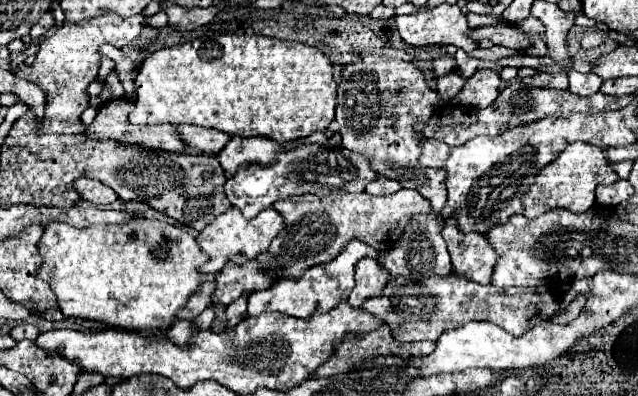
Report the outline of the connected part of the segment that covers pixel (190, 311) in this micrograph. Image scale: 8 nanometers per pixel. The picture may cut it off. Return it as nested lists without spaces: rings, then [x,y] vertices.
[[[205,281],[205,283],[201,283],[199,291],[187,301],[187,305],[177,313],[177,317],[179,317],[179,319],[195,319],[205,307],[211,305],[211,295],[213,295],[215,289],[217,289],[215,281]]]

